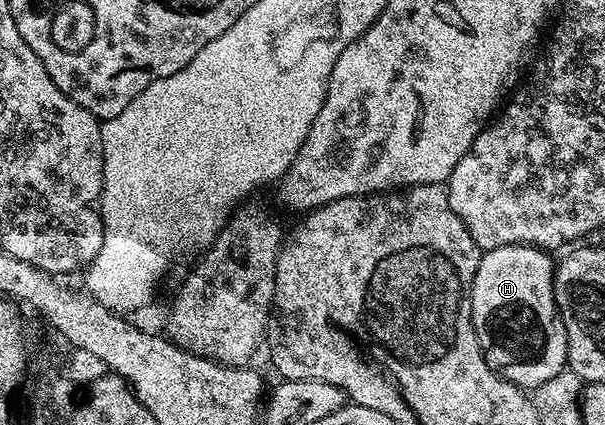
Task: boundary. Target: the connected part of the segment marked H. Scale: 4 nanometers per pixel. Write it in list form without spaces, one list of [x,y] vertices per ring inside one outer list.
[[[510,244],[500,248],[486,249],[480,255],[477,274],[473,278],[471,287],[471,325],[475,327],[475,333],[479,336],[479,344],[483,348],[485,362],[498,370],[506,380],[524,390],[534,390],[541,386],[541,382],[549,382],[549,378],[553,378],[553,374],[564,371],[567,364],[567,335],[555,305],[555,264],[547,256],[550,255],[544,249],[535,248],[532,244]]]

